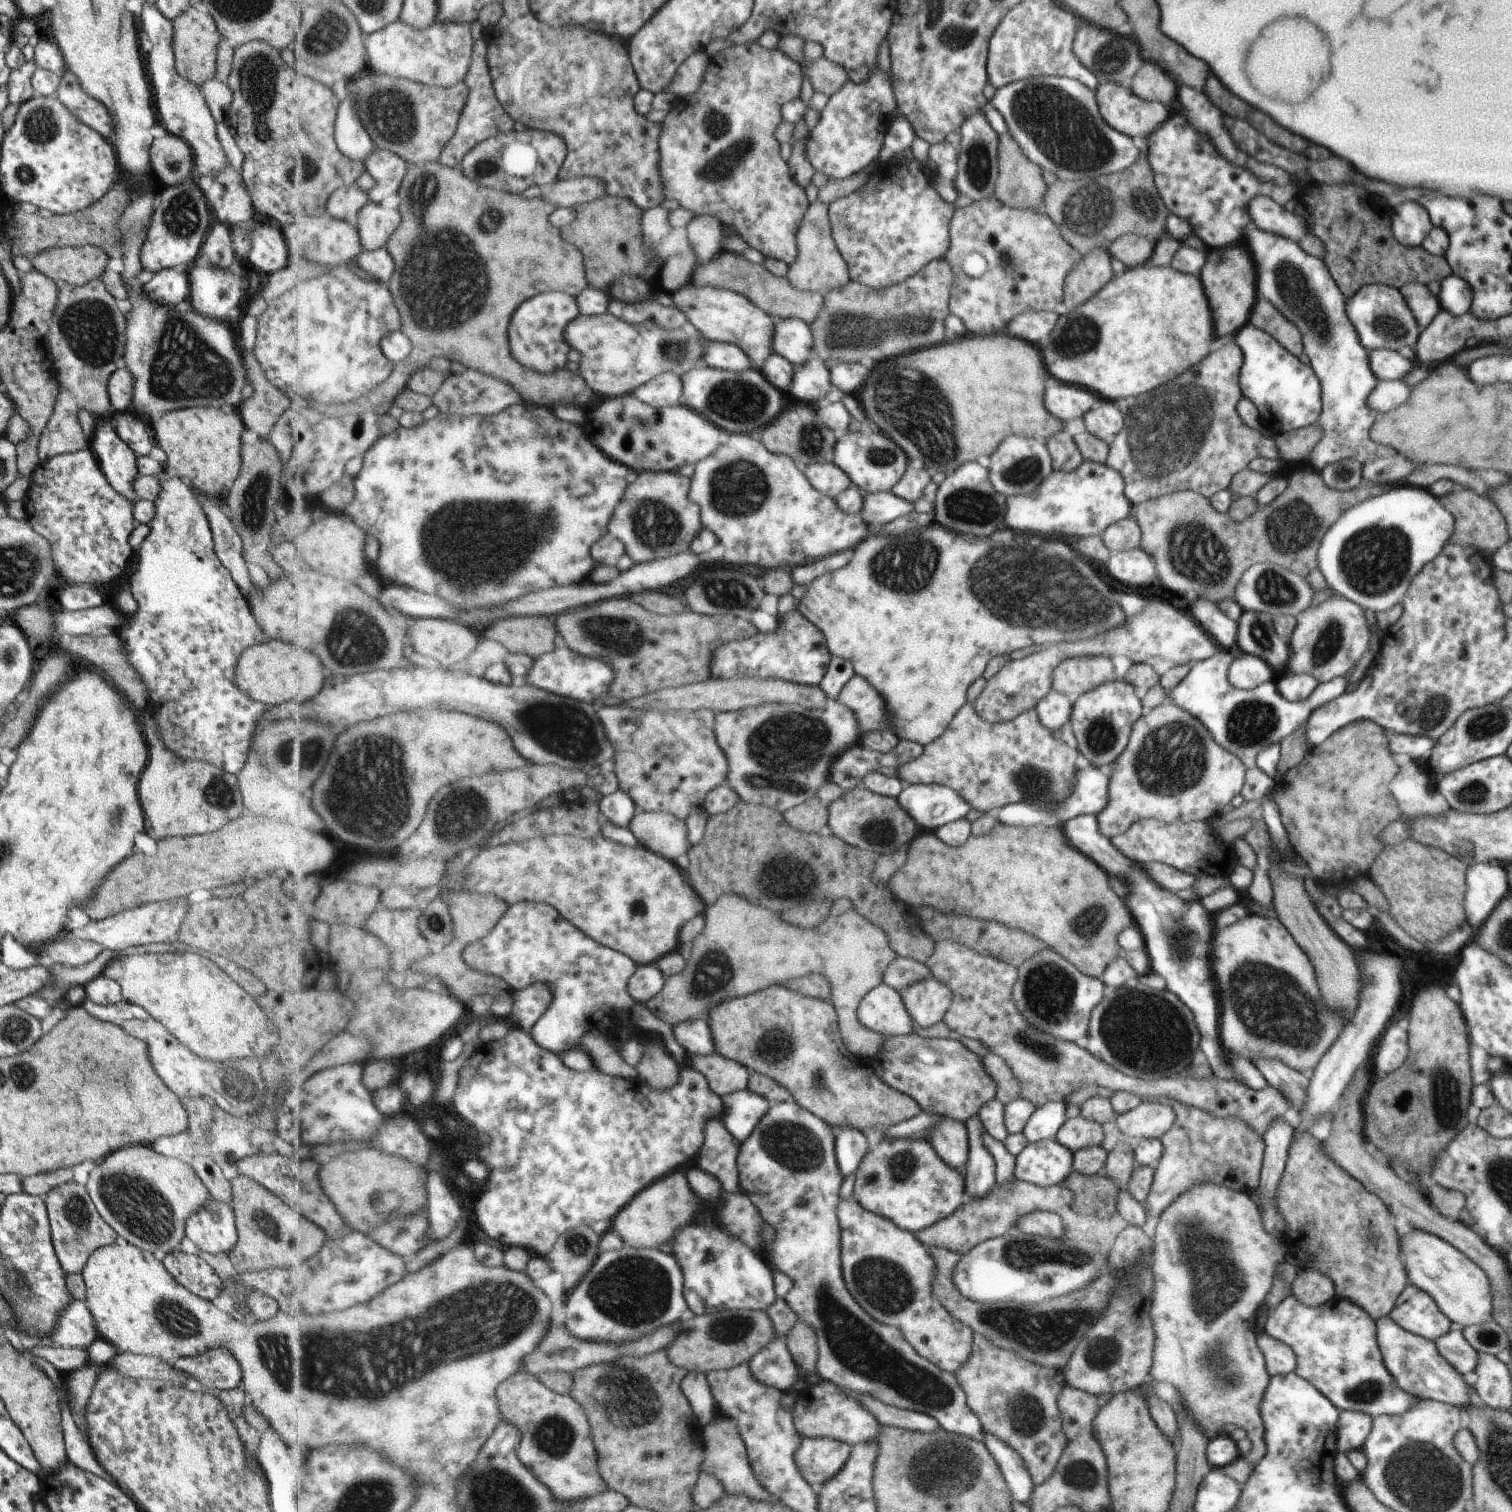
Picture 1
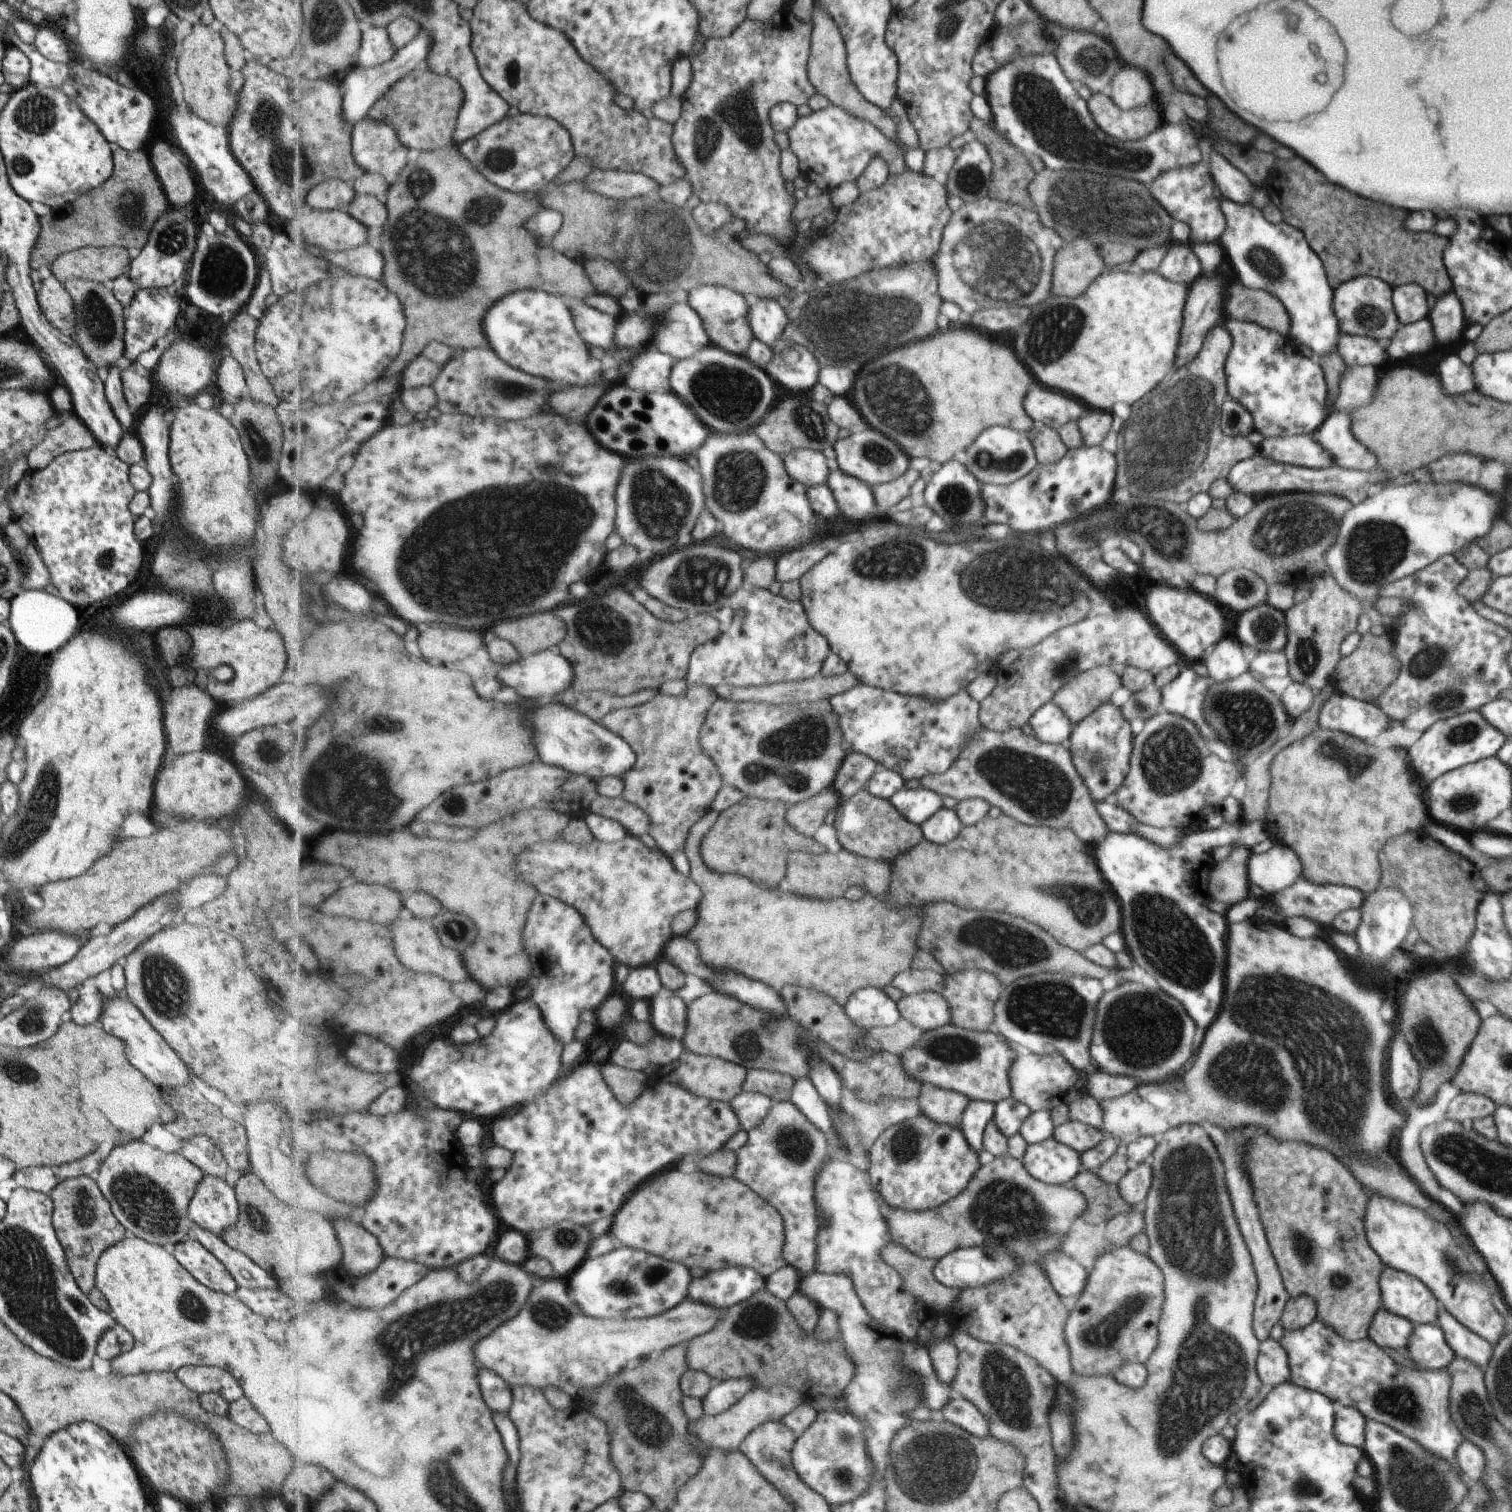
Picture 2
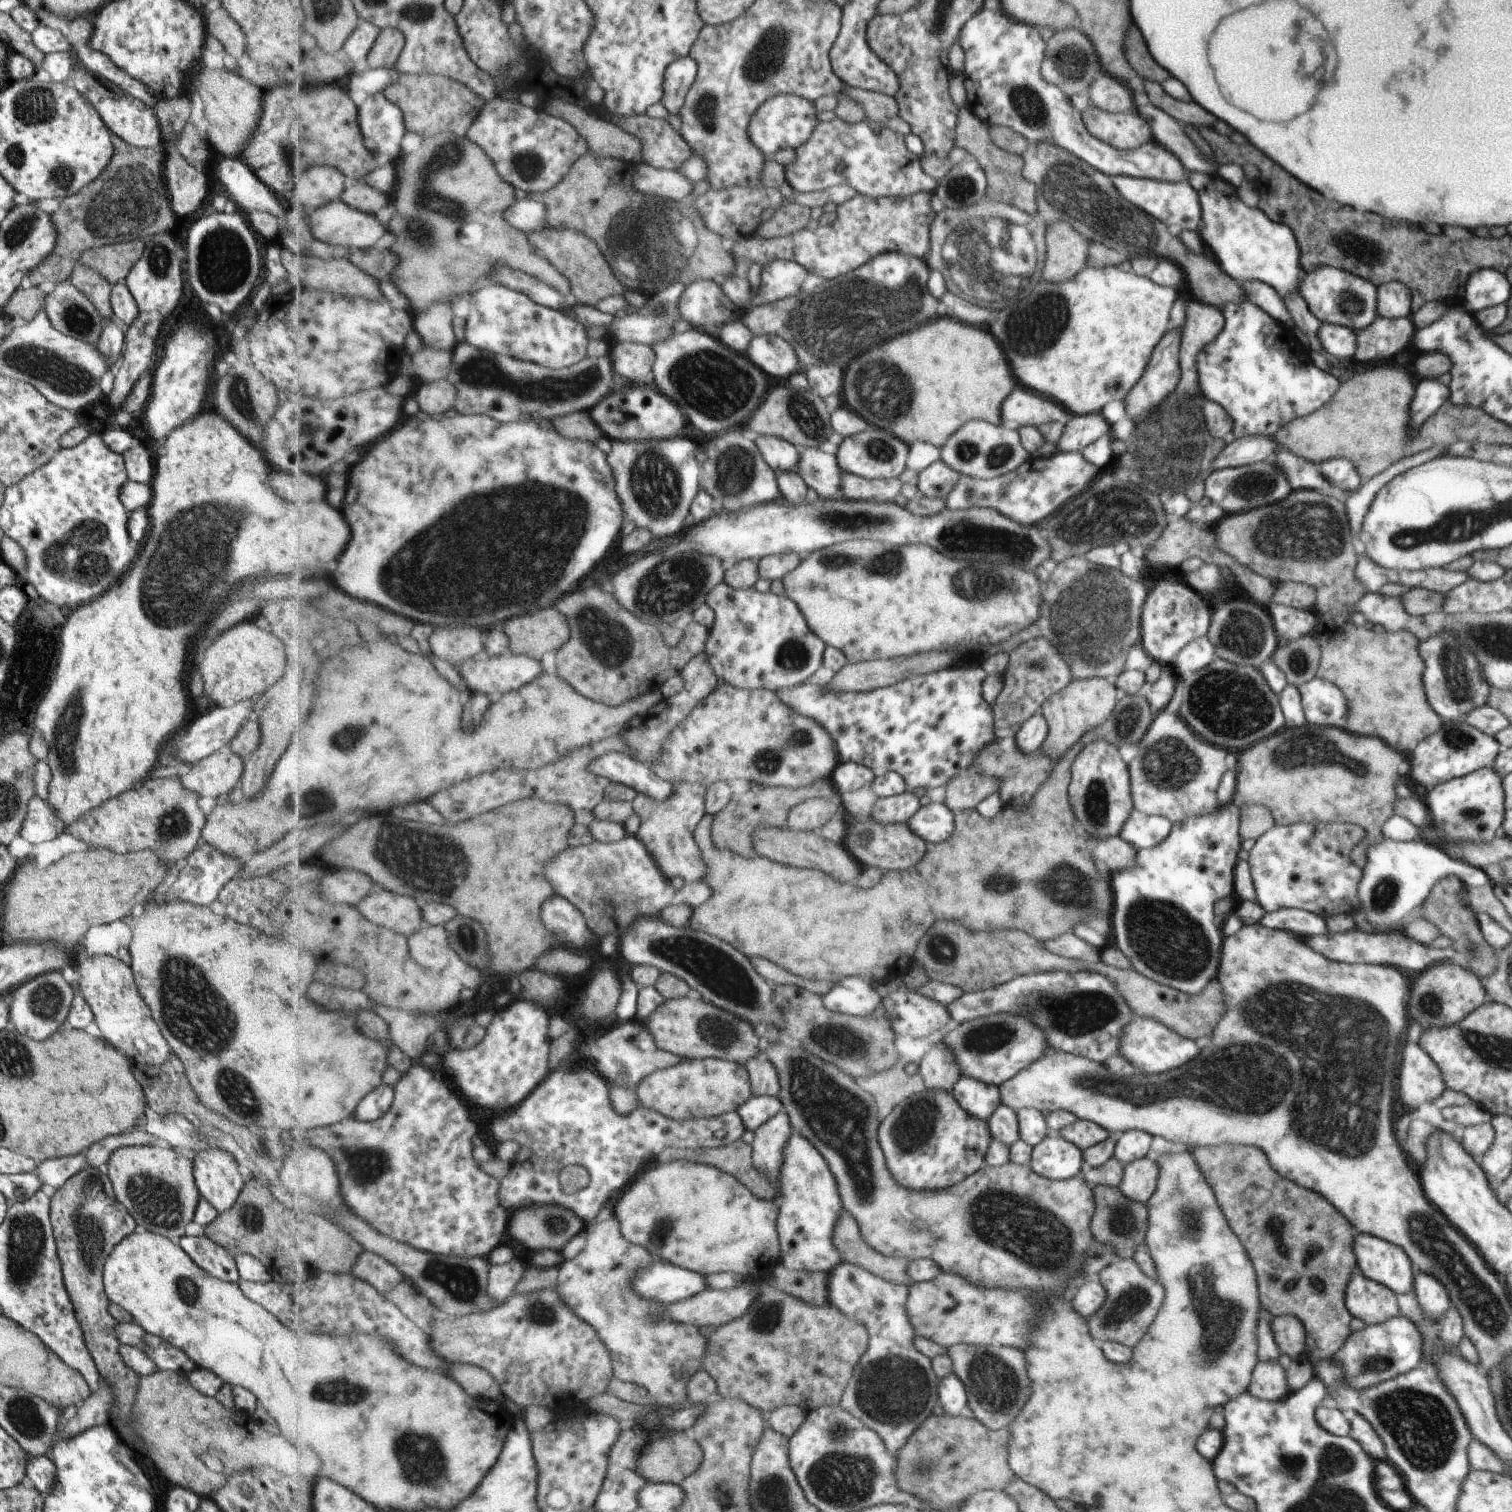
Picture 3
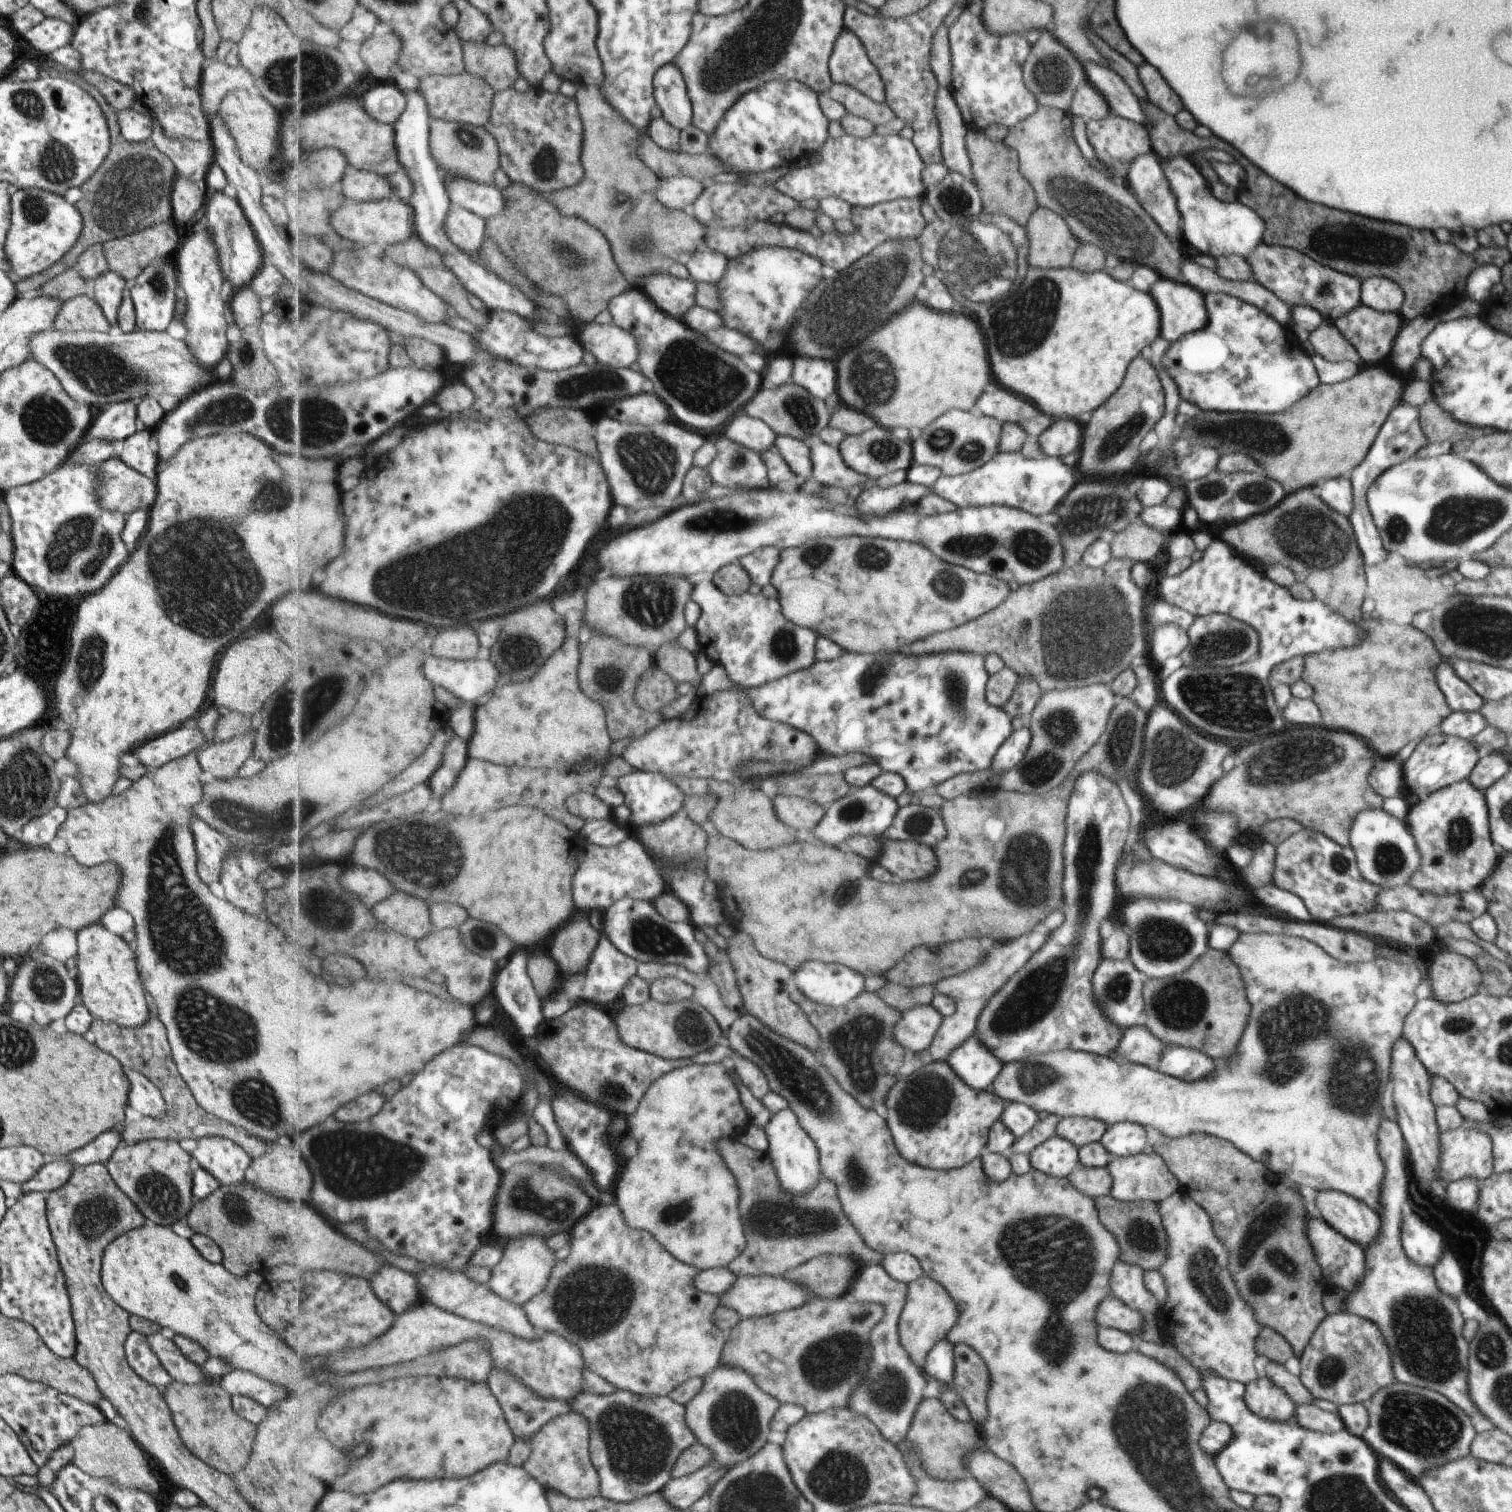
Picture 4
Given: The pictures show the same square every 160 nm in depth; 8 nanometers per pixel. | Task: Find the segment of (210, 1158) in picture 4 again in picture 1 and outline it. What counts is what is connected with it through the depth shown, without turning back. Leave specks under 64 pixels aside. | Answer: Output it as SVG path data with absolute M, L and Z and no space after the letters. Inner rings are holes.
M209 1196L204 1207L193 1211L186 1218L184 1236L200 1248L202 1256L209 1260L218 1252L227 1254L236 1241L232 1208Z

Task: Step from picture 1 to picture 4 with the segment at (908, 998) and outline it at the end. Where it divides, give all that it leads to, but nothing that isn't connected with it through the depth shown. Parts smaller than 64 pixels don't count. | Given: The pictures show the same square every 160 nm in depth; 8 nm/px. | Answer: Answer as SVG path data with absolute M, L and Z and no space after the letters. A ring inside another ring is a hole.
M933 1004L919 1005L902 1014L894 1028L894 1036L907 1051L923 1052L931 1048L943 1023L944 1016Z

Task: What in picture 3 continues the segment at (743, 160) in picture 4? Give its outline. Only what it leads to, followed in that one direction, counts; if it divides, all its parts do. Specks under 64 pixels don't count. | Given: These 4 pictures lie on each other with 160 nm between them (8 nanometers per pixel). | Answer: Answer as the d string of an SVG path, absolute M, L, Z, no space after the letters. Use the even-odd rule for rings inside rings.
M789 94L777 95L767 100L753 116L752 123L749 125L751 140L769 157L783 148L796 150L803 144L809 143L813 132L817 129L817 124L820 124L817 112L814 102L807 98Z

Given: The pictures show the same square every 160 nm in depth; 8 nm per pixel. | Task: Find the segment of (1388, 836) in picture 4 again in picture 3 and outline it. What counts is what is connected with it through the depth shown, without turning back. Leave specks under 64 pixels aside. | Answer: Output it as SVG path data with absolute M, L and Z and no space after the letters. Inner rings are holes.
M1383 838L1381 842L1369 844L1367 862L1361 869L1359 903L1355 912L1363 913L1364 920L1373 924L1393 924L1397 926L1401 918L1417 904L1421 904L1431 888L1445 876L1449 862L1443 852L1413 839L1408 842L1396 842Z

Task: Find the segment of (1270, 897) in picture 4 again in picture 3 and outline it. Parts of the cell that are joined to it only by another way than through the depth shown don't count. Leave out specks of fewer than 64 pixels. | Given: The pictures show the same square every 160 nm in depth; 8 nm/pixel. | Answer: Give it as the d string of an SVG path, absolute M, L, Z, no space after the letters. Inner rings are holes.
M1295 908L1269 912L1261 918L1261 924L1265 924L1269 929L1279 928L1284 932L1291 932L1294 936L1319 936L1327 931L1324 918Z

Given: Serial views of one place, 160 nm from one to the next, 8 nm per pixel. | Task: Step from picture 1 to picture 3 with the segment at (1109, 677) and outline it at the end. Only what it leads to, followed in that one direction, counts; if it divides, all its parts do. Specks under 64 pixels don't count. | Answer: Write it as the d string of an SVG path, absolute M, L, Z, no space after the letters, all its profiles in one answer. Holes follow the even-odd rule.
M1093 676L1083 680L1073 680L1056 694L1048 696L1040 706L1041 716L1046 718L1049 726L1048 738L1044 740L1043 746L1039 748L1039 754L1045 754L1049 750L1055 750L1062 756L1092 728L1101 724L1107 714L1113 710L1115 702L1115 688L1107 682L1107 678Z

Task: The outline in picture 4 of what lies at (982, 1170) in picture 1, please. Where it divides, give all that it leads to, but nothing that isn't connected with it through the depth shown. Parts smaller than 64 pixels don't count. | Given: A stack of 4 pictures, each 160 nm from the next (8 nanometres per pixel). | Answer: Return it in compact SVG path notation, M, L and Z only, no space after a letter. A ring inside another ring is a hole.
M975 1032L961 1041L952 1055L949 1064L957 1072L962 1083L976 1091L989 1090L990 1082L998 1075L1000 1060L979 1040Z

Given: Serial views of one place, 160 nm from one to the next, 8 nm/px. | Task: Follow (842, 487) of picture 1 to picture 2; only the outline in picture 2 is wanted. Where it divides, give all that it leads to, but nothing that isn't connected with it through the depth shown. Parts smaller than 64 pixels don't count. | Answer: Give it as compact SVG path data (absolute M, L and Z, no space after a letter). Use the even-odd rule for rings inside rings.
M797 449L789 451L783 458L785 468L796 481L809 487L826 484L831 468L821 452Z

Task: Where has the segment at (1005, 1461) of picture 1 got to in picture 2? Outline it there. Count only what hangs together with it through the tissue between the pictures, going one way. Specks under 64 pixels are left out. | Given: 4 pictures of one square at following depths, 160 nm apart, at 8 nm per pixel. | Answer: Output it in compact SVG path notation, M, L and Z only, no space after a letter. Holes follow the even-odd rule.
M953 1395L940 1417L978 1437L992 1437L987 1431L986 1419L966 1398Z

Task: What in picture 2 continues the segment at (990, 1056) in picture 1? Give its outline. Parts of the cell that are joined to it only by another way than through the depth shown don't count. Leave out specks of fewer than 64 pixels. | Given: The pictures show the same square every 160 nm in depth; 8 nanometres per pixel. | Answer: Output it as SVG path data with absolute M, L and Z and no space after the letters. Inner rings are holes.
M1021 1051L1008 1072L1011 1098L1023 1103L1030 1111L1047 1109L1059 1104L1068 1105L1076 1098L1088 1096L1085 1074L1078 1073L1061 1055L1038 1055Z

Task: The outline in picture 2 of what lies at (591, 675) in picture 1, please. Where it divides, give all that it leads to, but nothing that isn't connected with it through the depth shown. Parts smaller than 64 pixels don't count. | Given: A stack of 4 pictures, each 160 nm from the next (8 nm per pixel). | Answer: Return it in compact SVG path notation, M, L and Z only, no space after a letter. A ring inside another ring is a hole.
M549 649L521 657L516 663L501 666L495 677L501 680L505 689L513 689L523 699L551 702L557 700L560 691L569 690L568 686L573 682L573 666L557 649Z

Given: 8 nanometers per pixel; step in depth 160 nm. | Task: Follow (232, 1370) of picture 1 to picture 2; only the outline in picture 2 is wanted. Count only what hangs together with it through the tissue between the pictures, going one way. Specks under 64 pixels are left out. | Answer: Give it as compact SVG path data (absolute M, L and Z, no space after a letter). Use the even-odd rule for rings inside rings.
M184 1366L179 1367L174 1375L189 1389L197 1394L217 1392L228 1403L244 1396L240 1384L230 1372L219 1367Z

